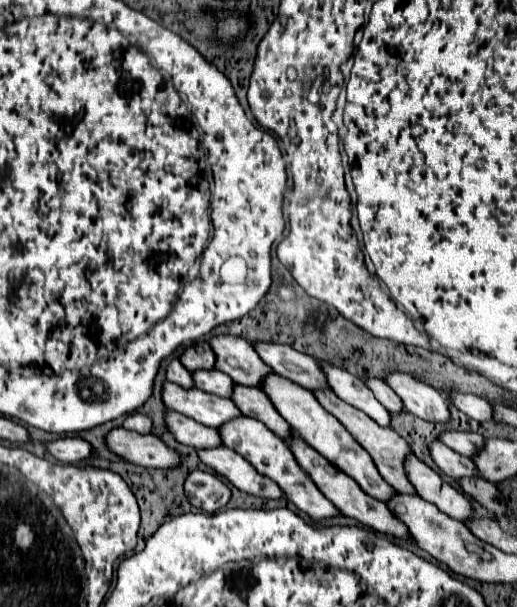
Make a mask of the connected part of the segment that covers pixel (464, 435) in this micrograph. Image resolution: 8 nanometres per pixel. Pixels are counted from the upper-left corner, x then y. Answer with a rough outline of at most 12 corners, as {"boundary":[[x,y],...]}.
{"boundary":[[444,431],[438,439],[456,453],[474,455],[484,443],[470,431]]}

